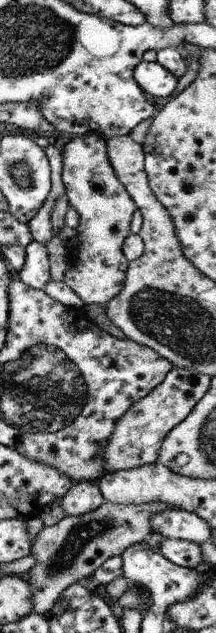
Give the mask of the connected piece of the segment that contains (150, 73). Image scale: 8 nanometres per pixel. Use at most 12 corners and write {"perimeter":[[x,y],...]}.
{"perimeter":[[142,61],[135,81],[159,103],[178,88],[178,79],[157,62]]}

